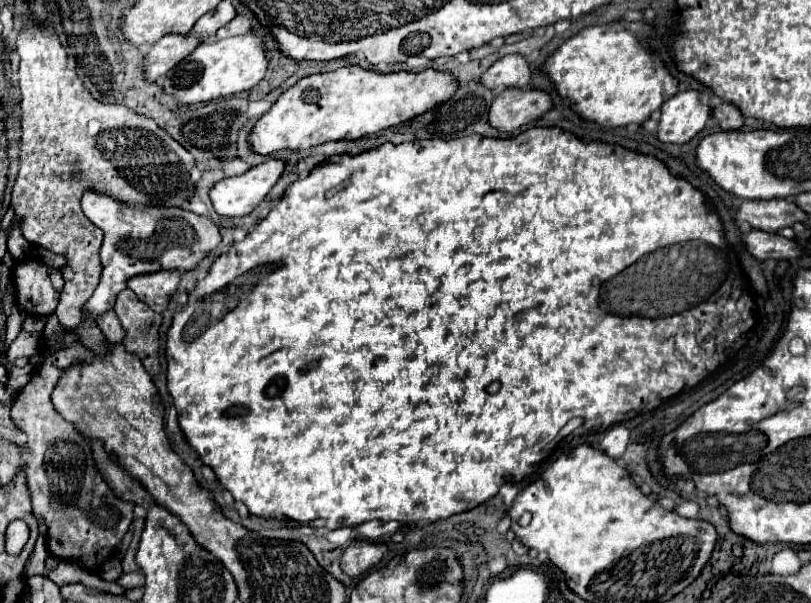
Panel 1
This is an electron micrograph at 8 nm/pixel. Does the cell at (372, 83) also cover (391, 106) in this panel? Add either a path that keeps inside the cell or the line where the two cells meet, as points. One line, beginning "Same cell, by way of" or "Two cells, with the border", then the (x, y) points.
Same cell, by way of (385, 89)

